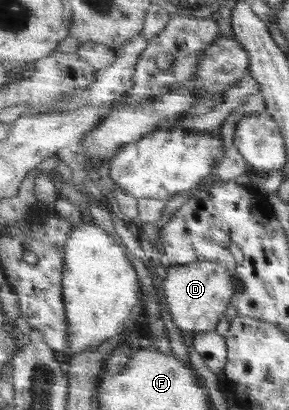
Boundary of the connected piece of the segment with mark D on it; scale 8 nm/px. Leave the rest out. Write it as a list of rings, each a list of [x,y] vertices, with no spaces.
[[[203,260],[192,264],[171,266],[167,270],[167,274],[168,278],[164,283],[165,296],[167,296],[174,323],[185,332],[193,332],[193,335],[215,331],[217,325],[221,323],[221,319],[225,318],[229,305],[233,303],[233,297],[240,293],[237,272],[221,262]]]

